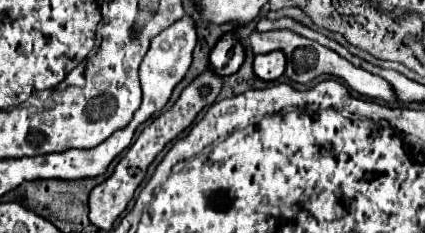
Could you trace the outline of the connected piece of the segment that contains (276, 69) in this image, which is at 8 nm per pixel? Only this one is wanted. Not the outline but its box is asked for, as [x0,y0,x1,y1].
[253,51,285,81]

